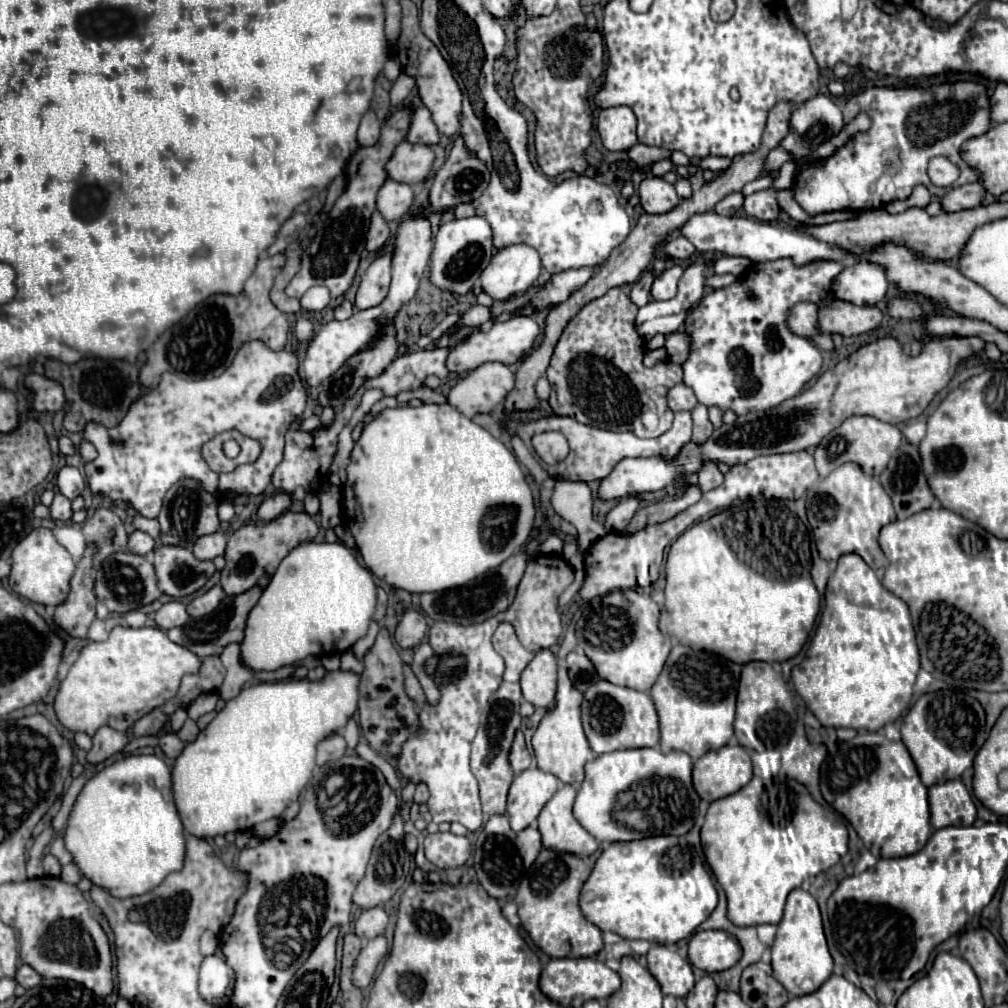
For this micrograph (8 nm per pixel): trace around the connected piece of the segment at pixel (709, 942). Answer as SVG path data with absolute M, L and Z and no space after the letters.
M702 930L688 942L690 962L704 972L722 972L732 968L742 956L738 940L724 930Z

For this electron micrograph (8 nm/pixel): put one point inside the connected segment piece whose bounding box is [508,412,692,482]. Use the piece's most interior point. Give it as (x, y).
(593, 453)

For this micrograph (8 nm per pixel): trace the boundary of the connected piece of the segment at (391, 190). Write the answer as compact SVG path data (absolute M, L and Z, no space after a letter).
M388 178L378 192L378 212L386 220L400 220L412 206L412 190L408 184Z

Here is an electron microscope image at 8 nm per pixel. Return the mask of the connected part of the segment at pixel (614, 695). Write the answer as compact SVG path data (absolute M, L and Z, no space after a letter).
M598 680L584 692L582 724L584 724L584 732L590 742L590 748L596 754L614 752L622 748L646 748L646 746L654 748L660 742L658 714L652 698L646 692L622 688L606 680Z

